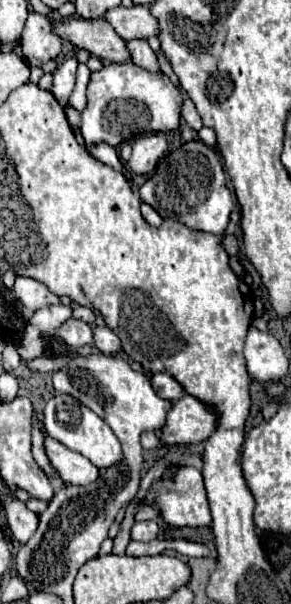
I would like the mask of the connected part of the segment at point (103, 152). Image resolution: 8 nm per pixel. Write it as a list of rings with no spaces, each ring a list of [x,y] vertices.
[[[99,143],[99,145],[95,145],[95,147],[87,147],[87,151],[89,151],[93,157],[97,157],[99,161],[103,161],[103,163],[111,165],[113,169],[123,171],[123,173],[127,175],[127,179],[131,179],[131,177],[129,177],[129,173],[127,173],[127,169],[123,167],[123,163],[121,163],[121,159],[119,159],[119,155],[117,155],[117,149],[115,149],[115,147],[105,145],[105,143]]]

